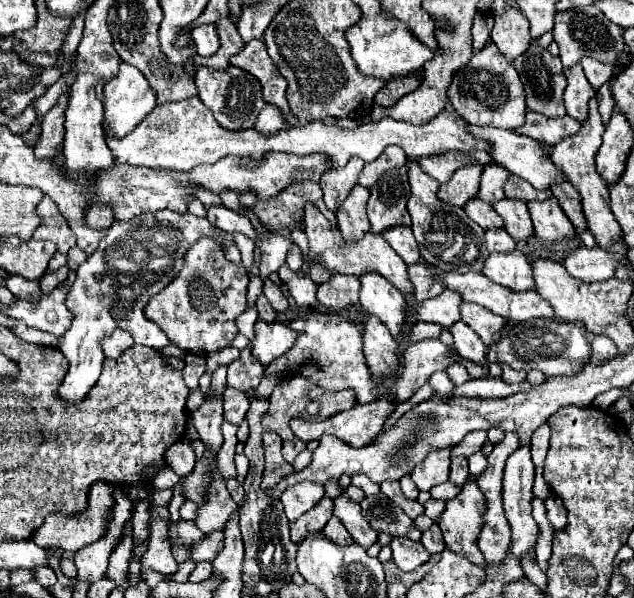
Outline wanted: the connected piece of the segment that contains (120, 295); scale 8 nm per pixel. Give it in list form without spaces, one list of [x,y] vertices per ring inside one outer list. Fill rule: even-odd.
[[[158,210],[158,214],[144,214],[142,218],[132,218],[130,222],[114,222],[106,230],[106,236],[102,238],[102,244],[98,244],[98,250],[94,254],[90,254],[88,260],[84,264],[80,264],[80,268],[76,270],[76,280],[70,286],[70,292],[66,296],[66,306],[72,312],[72,326],[60,338],[60,346],[58,346],[60,352],[66,356],[66,360],[70,364],[70,370],[68,370],[62,386],[58,388],[58,396],[64,402],[82,400],[88,394],[88,390],[96,384],[96,380],[100,376],[100,370],[102,370],[102,340],[112,336],[112,332],[116,328],[130,332],[136,344],[144,344],[144,346],[150,346],[150,348],[156,348],[156,350],[170,344],[166,334],[154,322],[144,318],[142,310],[144,310],[146,302],[150,300],[150,296],[154,296],[154,294],[150,294],[148,288],[144,288],[138,294],[132,292],[132,284],[138,286],[140,280],[142,280],[140,276],[134,276],[134,274],[158,272],[160,282],[172,282],[176,278],[176,274],[180,272],[180,268],[184,264],[186,250],[190,246],[192,246],[192,214],[188,214],[188,212],[178,214],[178,212],[172,212],[172,210]],[[150,246],[166,246],[164,248],[166,254],[162,258],[156,258],[156,256],[152,256]]]

